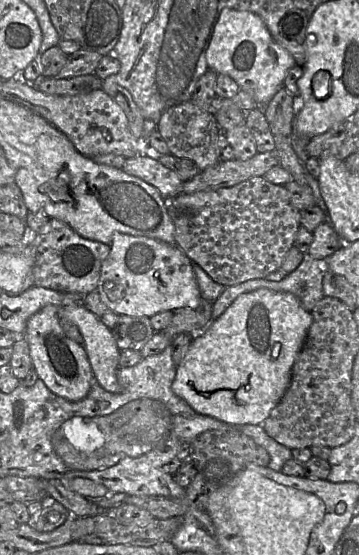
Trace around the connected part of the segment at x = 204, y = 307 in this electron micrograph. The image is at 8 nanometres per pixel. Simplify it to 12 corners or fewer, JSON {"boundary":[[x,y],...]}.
{"boundary":[[213,304],[173,311],[168,338],[198,336],[213,322]]}

